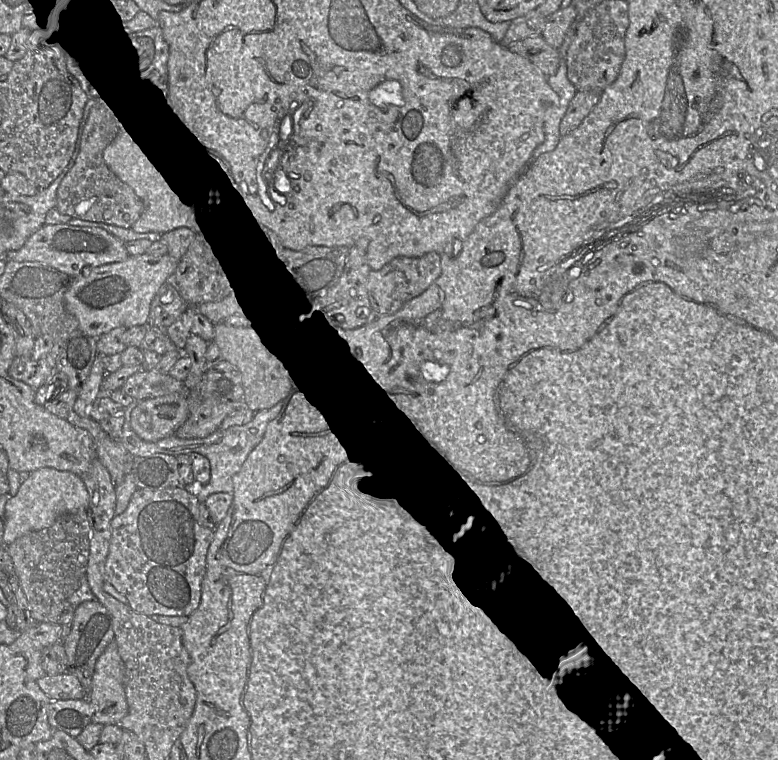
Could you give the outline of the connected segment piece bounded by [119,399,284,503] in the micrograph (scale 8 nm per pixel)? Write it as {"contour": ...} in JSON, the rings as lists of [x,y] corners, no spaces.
{"contour":[[[139,400],[125,407],[124,424],[119,441],[133,457],[148,457],[154,454],[168,454],[178,456],[180,454],[189,454],[192,452],[205,456],[210,462],[210,480],[206,485],[195,485],[192,492],[198,498],[200,503],[205,503],[209,495],[223,492],[233,494],[233,477],[240,470],[249,453],[262,440],[268,423],[273,420],[281,411],[284,401],[279,401],[269,409],[255,412],[252,420],[243,425],[235,425],[225,430],[217,429],[214,433],[205,438],[181,439],[175,435],[163,438],[156,442],[147,442],[137,436],[130,426],[132,410],[138,405]]]}

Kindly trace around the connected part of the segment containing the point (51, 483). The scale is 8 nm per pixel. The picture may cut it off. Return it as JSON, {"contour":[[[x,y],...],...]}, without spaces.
{"contour":[[[49,467],[36,470],[23,479],[17,494],[6,502],[3,542],[9,546],[26,533],[50,528],[63,515],[78,510],[88,513],[88,505],[89,494],[80,476]]]}

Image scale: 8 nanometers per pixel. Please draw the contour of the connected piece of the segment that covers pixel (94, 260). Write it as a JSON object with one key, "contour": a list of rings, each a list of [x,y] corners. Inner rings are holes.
{"contour":[[[45,225],[27,239],[22,248],[10,251],[5,260],[15,262],[38,262],[44,266],[76,278],[84,268],[123,262],[129,257],[126,244],[103,229],[74,227],[68,225]]]}

